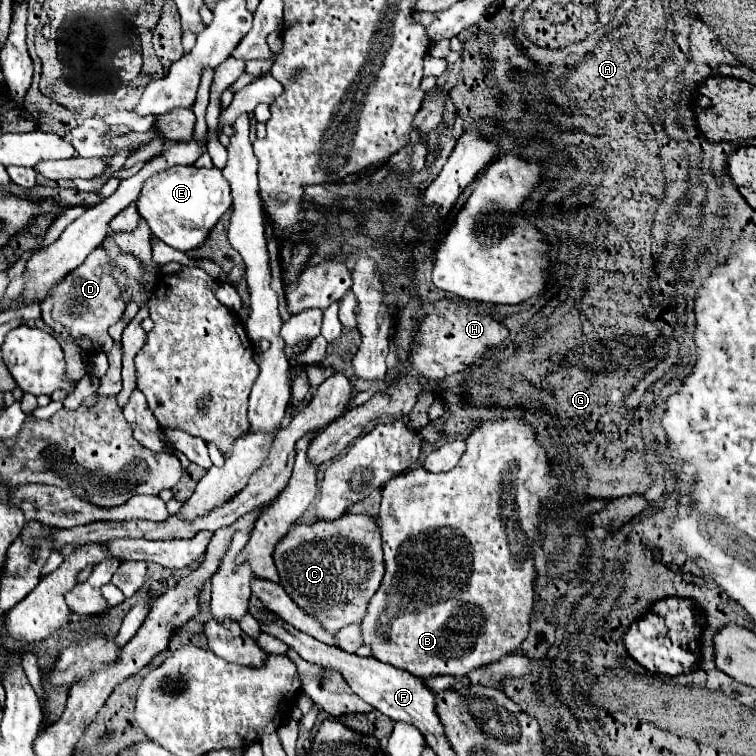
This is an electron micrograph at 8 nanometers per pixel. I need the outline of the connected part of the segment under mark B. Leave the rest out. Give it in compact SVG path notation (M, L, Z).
M497 418L487 420L481 426L477 426L469 438L465 440L467 448L459 460L459 464L449 472L433 474L425 470L423 466L417 466L413 470L407 470L393 480L389 480L383 486L383 498L381 498L381 534L383 534L383 552L385 552L385 576L381 582L381 588L369 602L369 612L365 620L361 622L365 644L373 648L373 658L393 664L401 670L413 672L415 676L433 676L433 674L451 674L451 676L469 676L473 670L501 660L505 654L517 650L521 642L525 640L529 632L529 620L531 620L531 608L533 608L533 586L535 586L535 550L533 542L539 538L539 524L543 518L543 510L549 506L549 500L559 492L561 482L551 470L551 456L547 454L545 446L539 442L535 428L527 424L521 418Z

